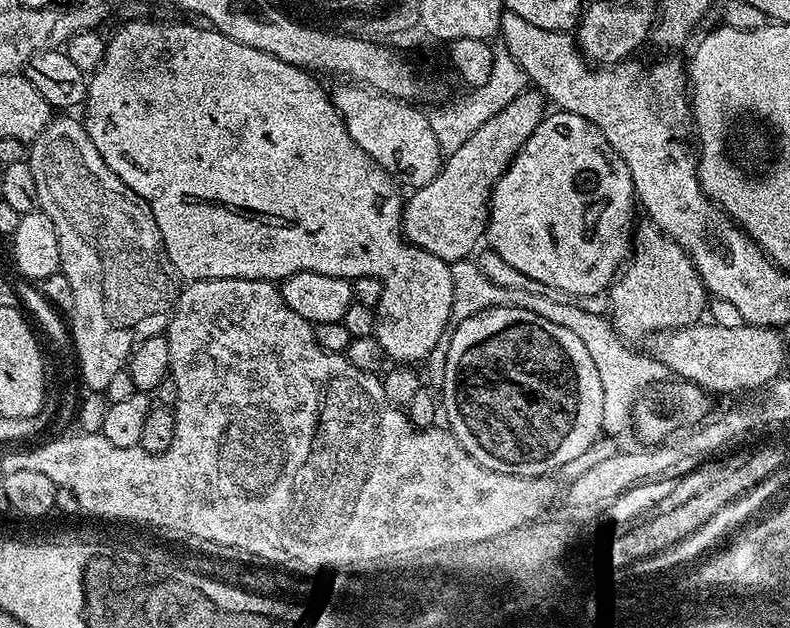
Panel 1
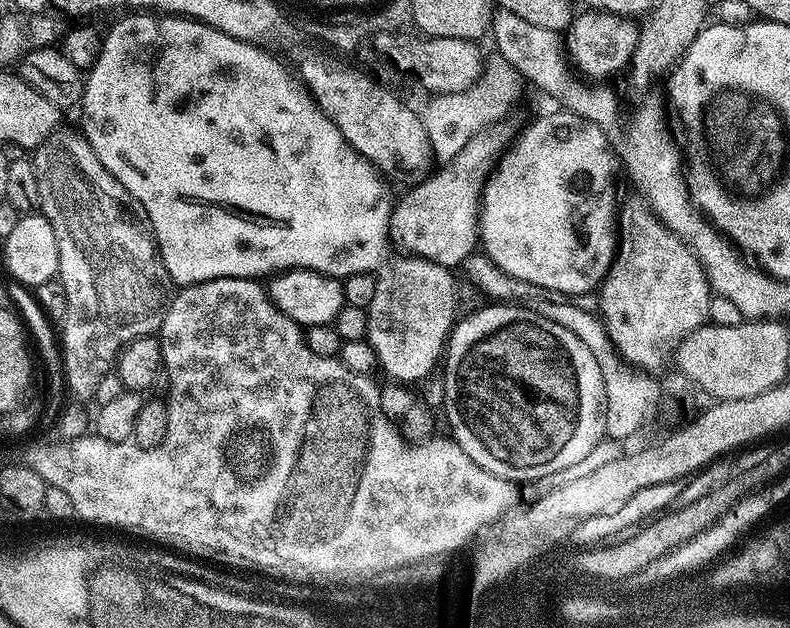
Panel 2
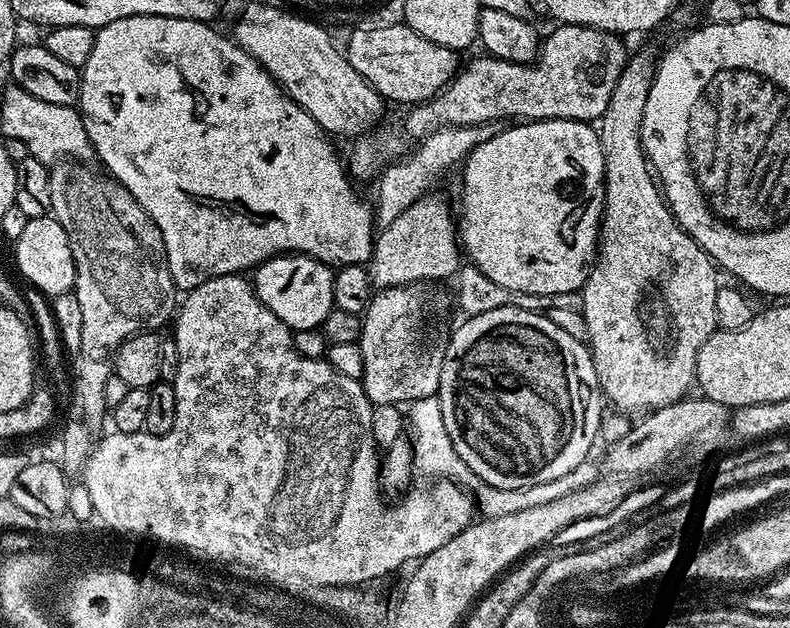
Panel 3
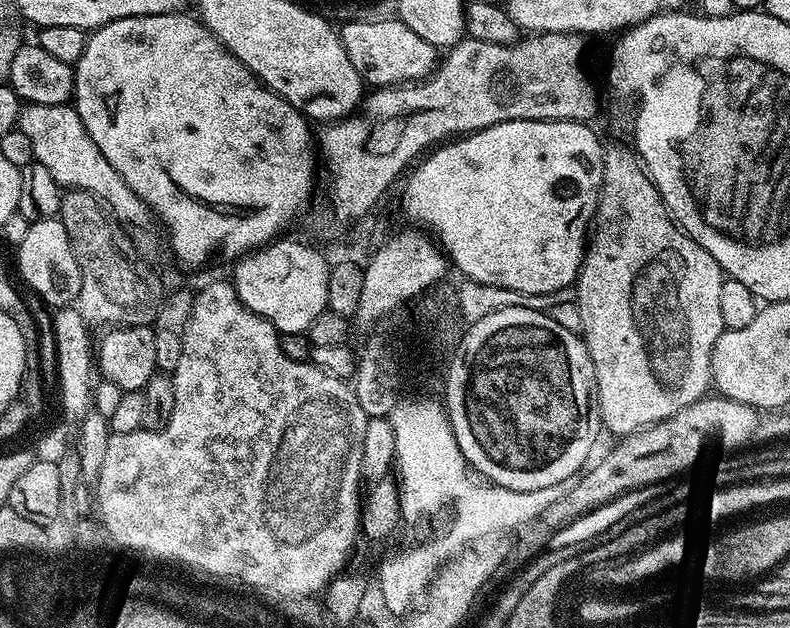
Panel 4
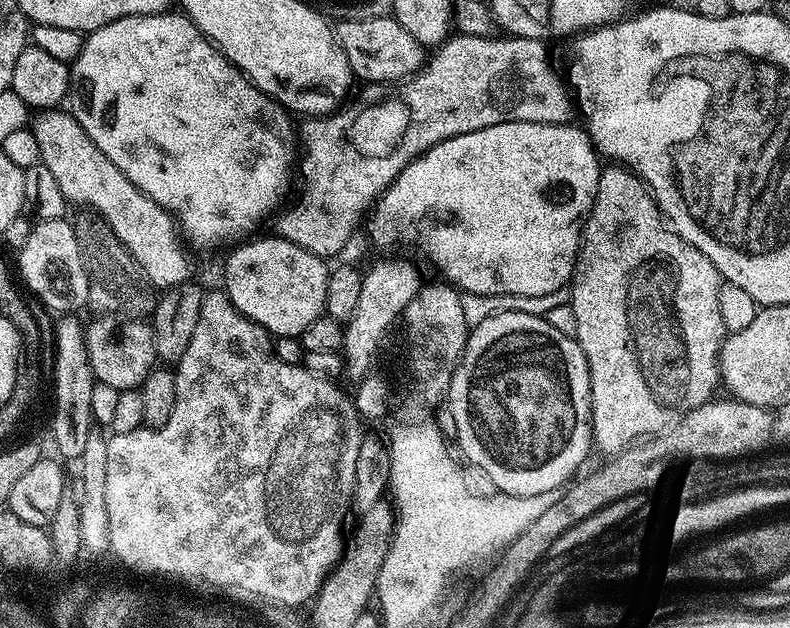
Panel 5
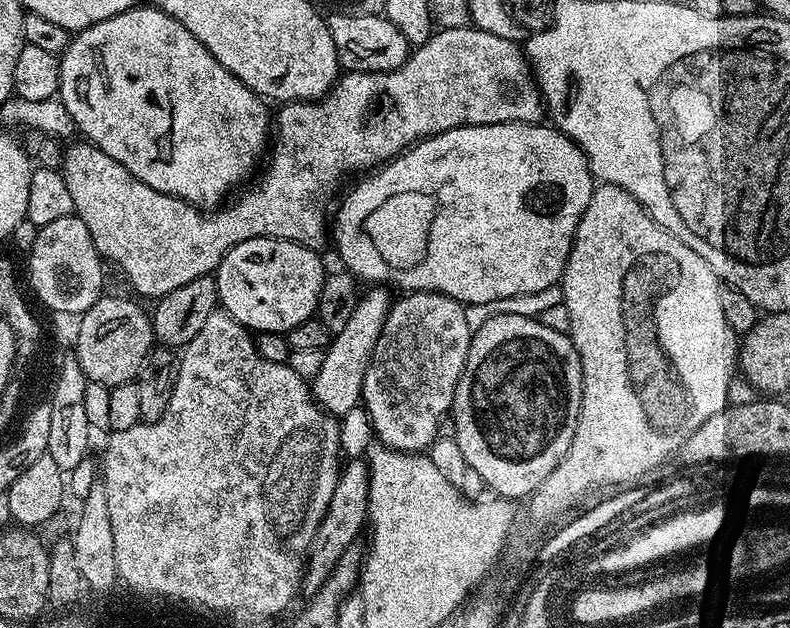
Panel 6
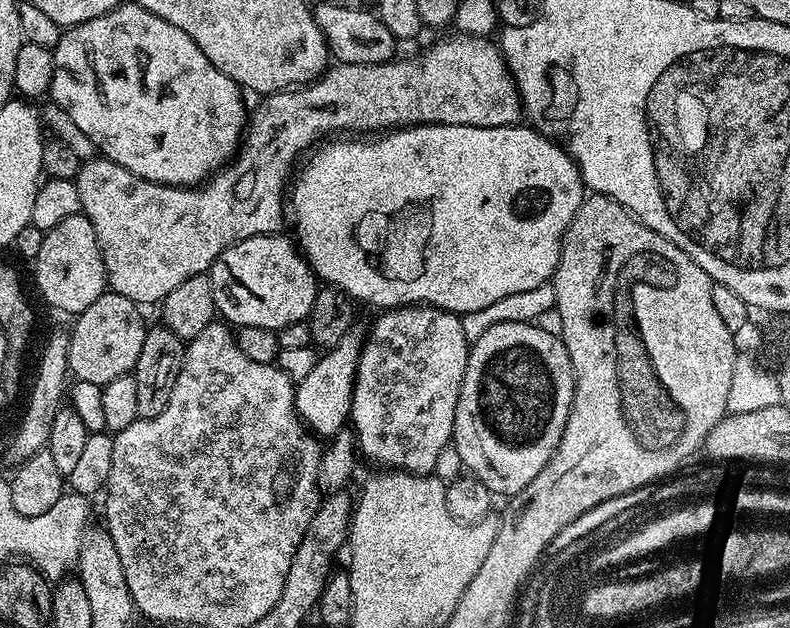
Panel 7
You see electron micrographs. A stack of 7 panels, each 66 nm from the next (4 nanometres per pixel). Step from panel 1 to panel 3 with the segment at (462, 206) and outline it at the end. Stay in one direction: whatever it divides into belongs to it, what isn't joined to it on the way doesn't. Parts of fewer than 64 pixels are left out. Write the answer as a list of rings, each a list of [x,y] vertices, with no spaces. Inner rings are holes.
[[[425,194],[416,200],[409,209],[406,209],[395,218],[390,226],[379,229],[372,245],[370,271],[372,283],[377,289],[394,288],[398,284],[415,284],[417,282],[444,282],[447,278],[455,277],[460,271],[462,263],[462,245],[458,239],[458,224],[454,219],[454,212],[448,209],[444,200],[439,200],[433,194]]]

